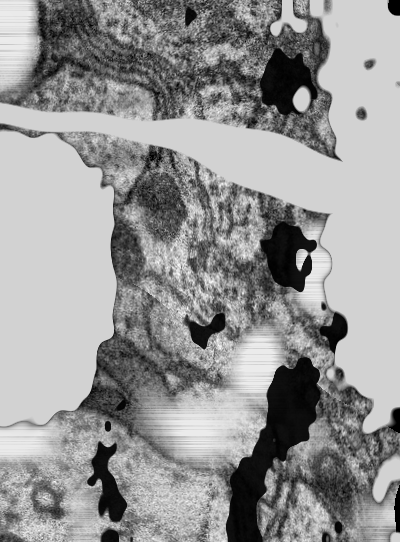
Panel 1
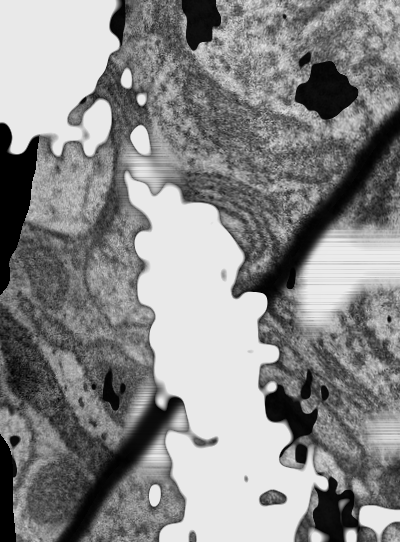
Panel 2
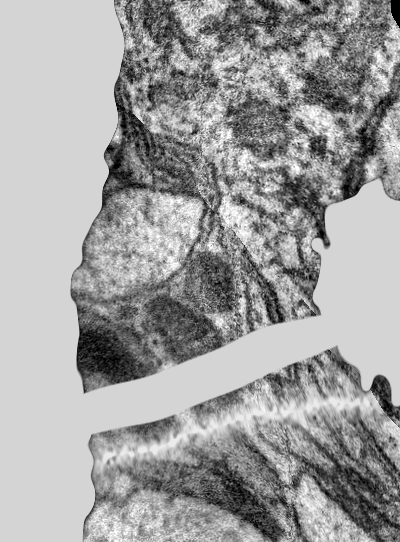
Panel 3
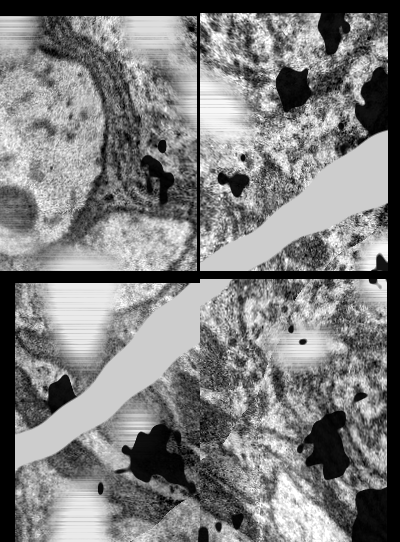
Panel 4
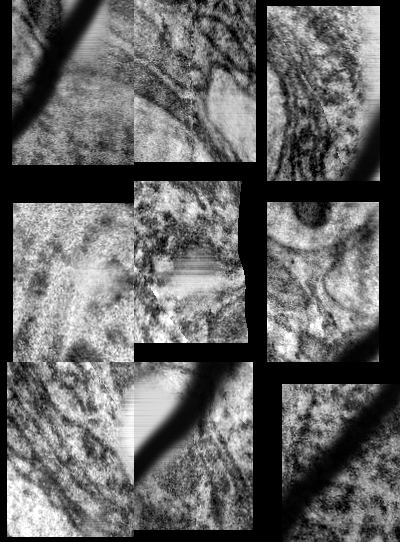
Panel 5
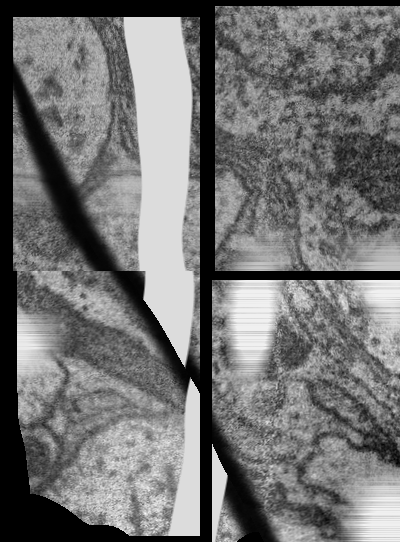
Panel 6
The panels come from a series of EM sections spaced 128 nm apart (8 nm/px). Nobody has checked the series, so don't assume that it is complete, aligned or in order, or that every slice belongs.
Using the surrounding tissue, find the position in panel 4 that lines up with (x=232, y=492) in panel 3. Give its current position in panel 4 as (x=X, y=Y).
(x=205, y=484)

